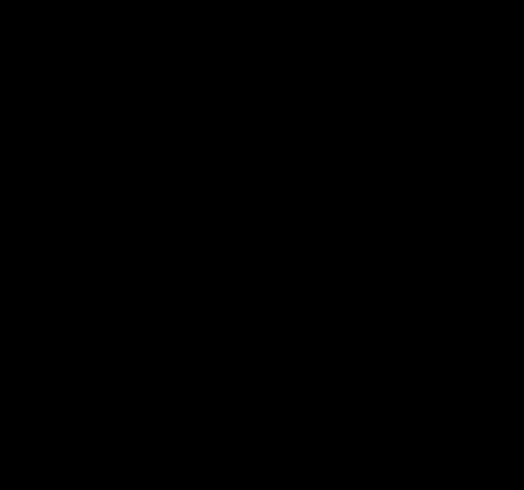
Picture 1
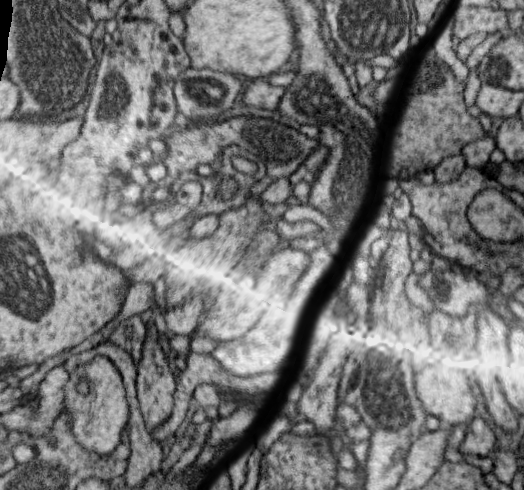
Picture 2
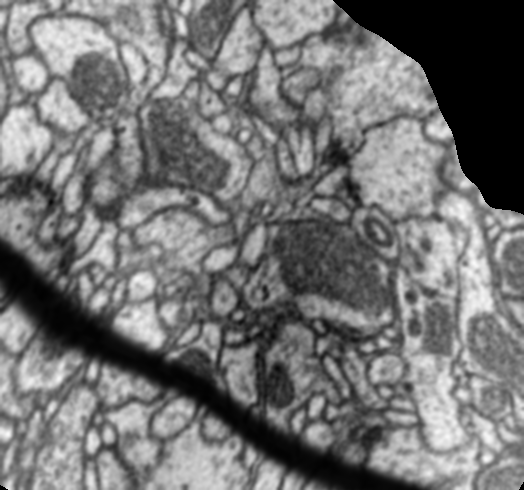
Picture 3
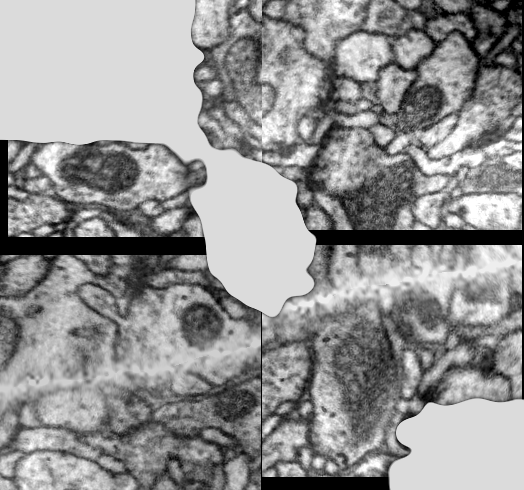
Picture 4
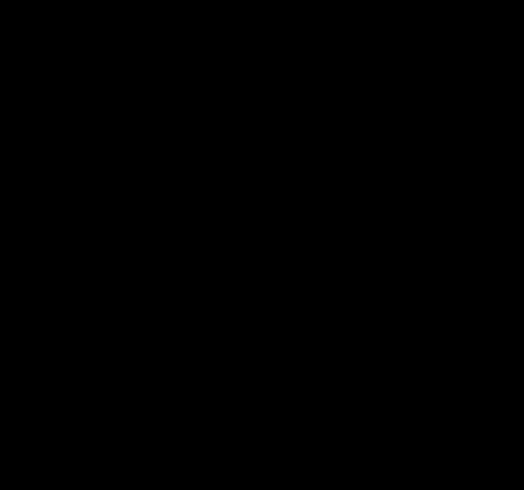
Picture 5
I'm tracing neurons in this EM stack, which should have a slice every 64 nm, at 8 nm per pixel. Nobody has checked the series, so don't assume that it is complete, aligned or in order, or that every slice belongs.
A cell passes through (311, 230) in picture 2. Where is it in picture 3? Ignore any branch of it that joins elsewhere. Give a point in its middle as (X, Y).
(223, 301)

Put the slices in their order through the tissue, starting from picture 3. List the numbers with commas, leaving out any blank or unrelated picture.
3, 4, 2

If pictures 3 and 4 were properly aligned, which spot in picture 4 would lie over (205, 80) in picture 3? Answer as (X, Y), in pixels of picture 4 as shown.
(447, 193)

